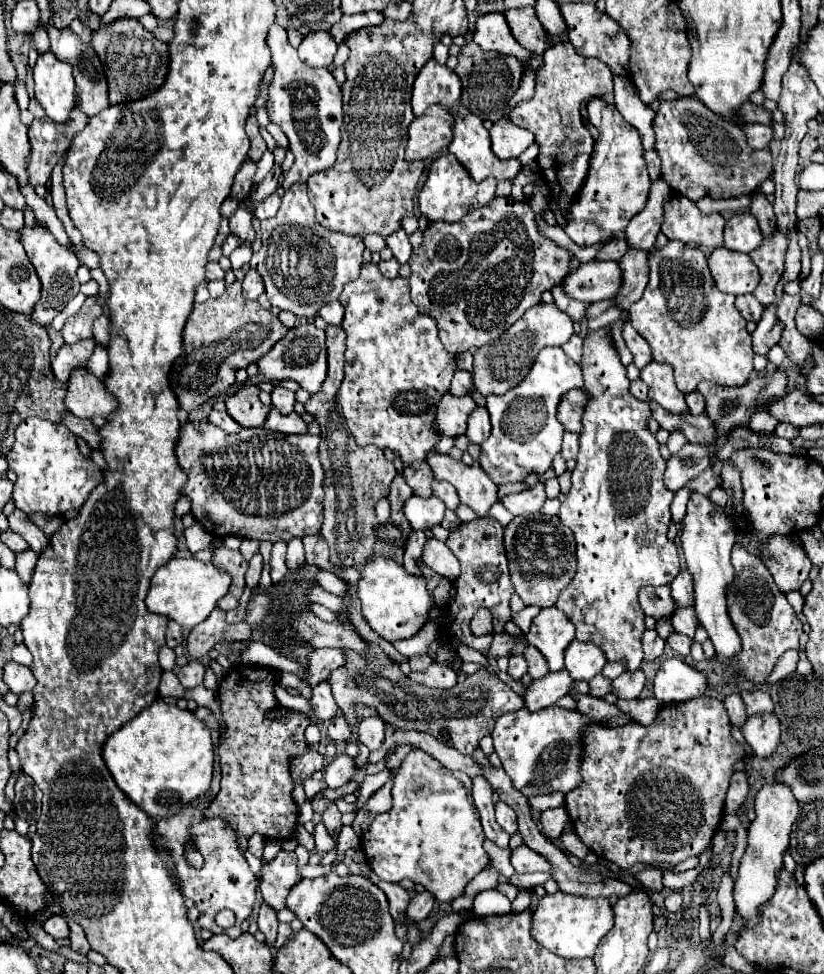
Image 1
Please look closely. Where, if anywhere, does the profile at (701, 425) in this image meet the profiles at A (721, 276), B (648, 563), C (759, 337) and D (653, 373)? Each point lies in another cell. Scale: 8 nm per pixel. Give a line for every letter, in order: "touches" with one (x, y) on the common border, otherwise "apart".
A: apart
B: touches (650, 408)
C: apart
D: touches (668, 410)

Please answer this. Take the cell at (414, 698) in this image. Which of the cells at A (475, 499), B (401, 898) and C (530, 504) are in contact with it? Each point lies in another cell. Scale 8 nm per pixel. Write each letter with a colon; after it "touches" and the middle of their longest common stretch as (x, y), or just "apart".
A: apart
B: apart
C: apart

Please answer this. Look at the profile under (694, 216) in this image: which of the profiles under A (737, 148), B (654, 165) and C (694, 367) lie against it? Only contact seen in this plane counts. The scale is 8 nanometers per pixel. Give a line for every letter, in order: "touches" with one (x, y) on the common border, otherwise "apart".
A: touches (685, 196)
B: apart
C: touches (689, 244)

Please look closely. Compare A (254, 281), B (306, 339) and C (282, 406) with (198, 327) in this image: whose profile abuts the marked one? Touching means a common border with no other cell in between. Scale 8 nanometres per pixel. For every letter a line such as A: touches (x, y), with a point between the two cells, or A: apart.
A: touches (243, 294)
B: touches (272, 347)
C: apart

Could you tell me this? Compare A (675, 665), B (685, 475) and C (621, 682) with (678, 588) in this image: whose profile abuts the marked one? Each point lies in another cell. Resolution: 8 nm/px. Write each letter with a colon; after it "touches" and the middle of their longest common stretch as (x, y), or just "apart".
A: apart
B: apart
C: apart

